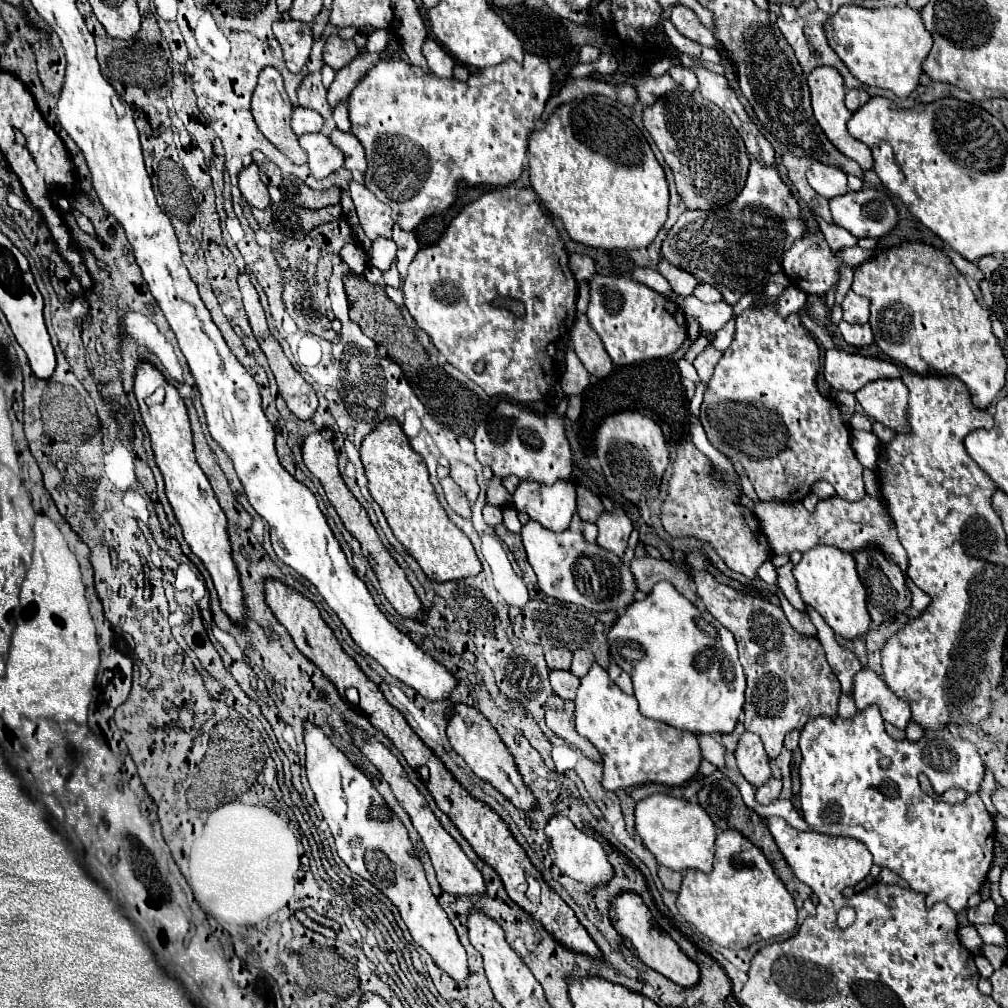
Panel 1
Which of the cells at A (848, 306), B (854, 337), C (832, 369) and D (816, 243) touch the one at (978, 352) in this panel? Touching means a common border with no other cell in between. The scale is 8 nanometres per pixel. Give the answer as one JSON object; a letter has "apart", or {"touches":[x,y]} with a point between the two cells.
{"A":{"touches":[866,298]},"B":{"touches":[872,331]},"C":{"touches":[895,362]},"D":{"touches":[867,260]}}

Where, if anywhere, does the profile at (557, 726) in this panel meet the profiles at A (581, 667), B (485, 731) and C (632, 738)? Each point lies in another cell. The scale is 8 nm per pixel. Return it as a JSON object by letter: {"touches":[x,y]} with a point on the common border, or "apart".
{"A":"apart","B":"apart","C":{"touches":[582,735]}}

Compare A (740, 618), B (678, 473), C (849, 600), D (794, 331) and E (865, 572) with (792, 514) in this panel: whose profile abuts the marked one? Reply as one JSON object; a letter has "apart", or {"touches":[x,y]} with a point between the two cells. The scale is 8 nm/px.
{"A":"apart","B":{"touches":[762,531]},"C":{"touches":[829,545]},"D":{"touches":[781,500]},"E":{"touches":[894,564]}}

